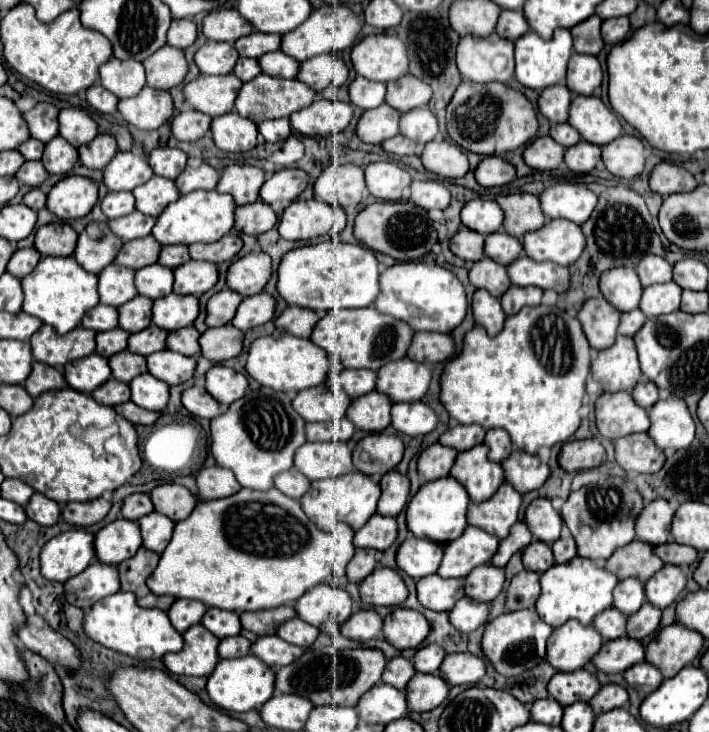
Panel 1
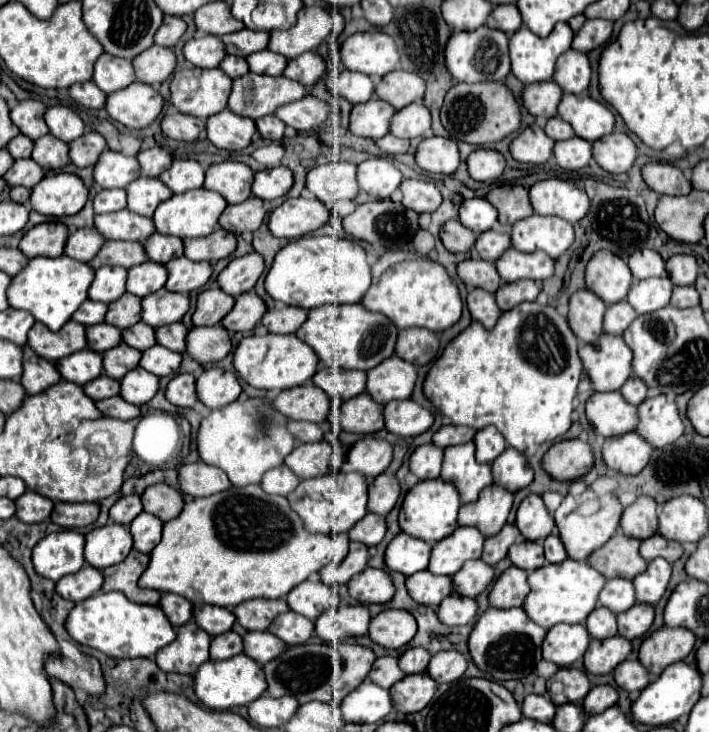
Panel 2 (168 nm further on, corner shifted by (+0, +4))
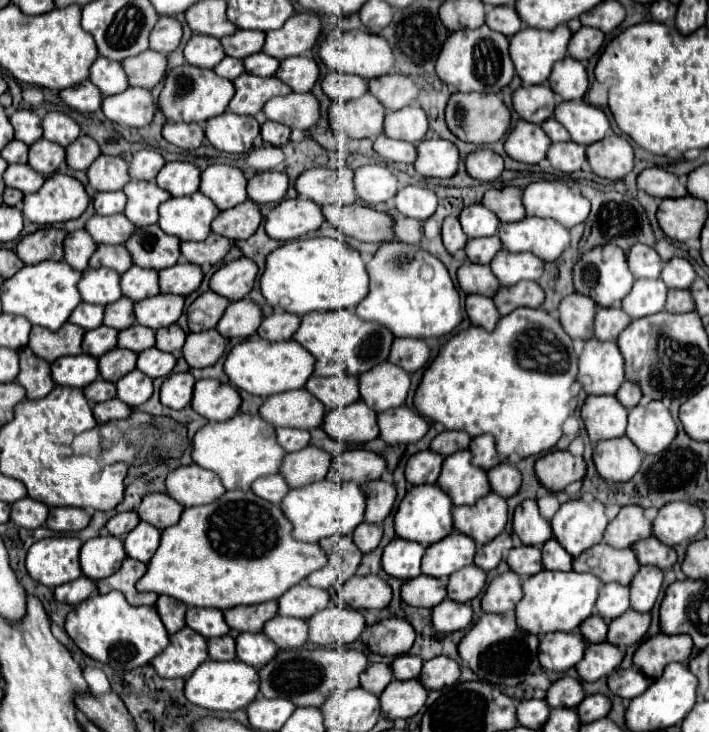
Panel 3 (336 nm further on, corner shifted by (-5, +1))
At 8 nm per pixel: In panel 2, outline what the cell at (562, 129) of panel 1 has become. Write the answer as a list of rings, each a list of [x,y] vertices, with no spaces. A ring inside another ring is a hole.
[[[561,117],[549,119],[547,125],[545,125],[545,133],[547,133],[551,139],[555,139],[555,141],[565,141],[565,139],[575,137],[573,127],[571,127],[569,123],[565,123]]]

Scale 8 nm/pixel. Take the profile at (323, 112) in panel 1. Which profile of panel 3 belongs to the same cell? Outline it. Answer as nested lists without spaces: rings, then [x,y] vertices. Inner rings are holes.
[[[290,92],[286,96],[272,98],[268,104],[262,106],[262,112],[268,120],[274,120],[298,130],[308,130],[320,118],[318,100],[310,92],[308,94]]]

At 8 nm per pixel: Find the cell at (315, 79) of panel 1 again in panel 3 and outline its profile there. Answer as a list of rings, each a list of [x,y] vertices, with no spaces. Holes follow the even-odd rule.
[[[294,56],[280,60],[280,68],[276,70],[276,78],[290,86],[292,92],[310,92],[314,82],[318,80],[318,64],[308,56]]]

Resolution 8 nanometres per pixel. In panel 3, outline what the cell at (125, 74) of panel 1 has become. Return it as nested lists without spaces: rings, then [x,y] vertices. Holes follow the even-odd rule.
[[[96,58],[96,62],[90,66],[90,82],[100,90],[102,96],[110,94],[120,94],[128,88],[126,74],[120,66],[120,62],[106,60],[106,58]]]

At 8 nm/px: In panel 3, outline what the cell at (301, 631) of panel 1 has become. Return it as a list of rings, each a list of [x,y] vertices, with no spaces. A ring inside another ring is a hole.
[[[274,616],[264,624],[262,630],[280,650],[286,648],[298,648],[308,642],[308,624],[300,618],[288,618],[288,616]]]

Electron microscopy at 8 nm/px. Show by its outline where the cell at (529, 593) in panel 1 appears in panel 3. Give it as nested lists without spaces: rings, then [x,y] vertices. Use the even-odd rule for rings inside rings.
[[[508,570],[508,572],[496,576],[488,584],[488,588],[482,596],[482,610],[492,612],[492,614],[506,614],[506,612],[514,610],[514,606],[520,598],[522,598],[520,576]]]

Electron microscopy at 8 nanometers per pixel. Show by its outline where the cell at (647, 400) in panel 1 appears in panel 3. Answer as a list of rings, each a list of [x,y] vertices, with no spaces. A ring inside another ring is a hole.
[[[624,382],[624,384],[618,388],[616,398],[620,400],[620,404],[622,404],[624,408],[630,410],[630,408],[634,408],[634,406],[640,402],[642,390],[640,390],[638,384],[634,384],[634,382]]]

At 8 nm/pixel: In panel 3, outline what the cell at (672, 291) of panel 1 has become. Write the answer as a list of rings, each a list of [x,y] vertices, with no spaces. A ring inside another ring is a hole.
[[[636,280],[630,294],[622,300],[622,310],[630,318],[644,318],[664,310],[666,284],[662,280]]]

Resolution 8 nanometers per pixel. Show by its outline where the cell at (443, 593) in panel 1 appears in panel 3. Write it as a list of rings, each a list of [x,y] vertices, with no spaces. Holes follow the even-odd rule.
[[[418,576],[402,584],[402,600],[414,608],[434,608],[446,598],[446,580],[432,576]]]

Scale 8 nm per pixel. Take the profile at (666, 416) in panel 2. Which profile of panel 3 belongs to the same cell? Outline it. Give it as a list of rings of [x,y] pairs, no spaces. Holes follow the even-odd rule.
[[[652,400],[646,406],[638,404],[628,412],[626,436],[642,454],[658,454],[676,438],[676,424],[670,410],[660,400]]]

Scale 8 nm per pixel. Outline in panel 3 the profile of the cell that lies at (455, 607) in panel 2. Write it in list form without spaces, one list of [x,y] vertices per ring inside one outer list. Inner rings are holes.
[[[450,598],[442,600],[442,604],[432,608],[432,626],[436,632],[450,634],[462,630],[472,624],[472,608],[470,604],[460,604]]]

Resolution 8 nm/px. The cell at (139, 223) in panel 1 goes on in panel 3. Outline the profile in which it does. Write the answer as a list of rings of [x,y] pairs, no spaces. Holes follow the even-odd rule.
[[[94,214],[84,230],[92,236],[96,244],[124,244],[136,226],[124,216],[124,214],[112,214],[112,216],[98,216]]]

